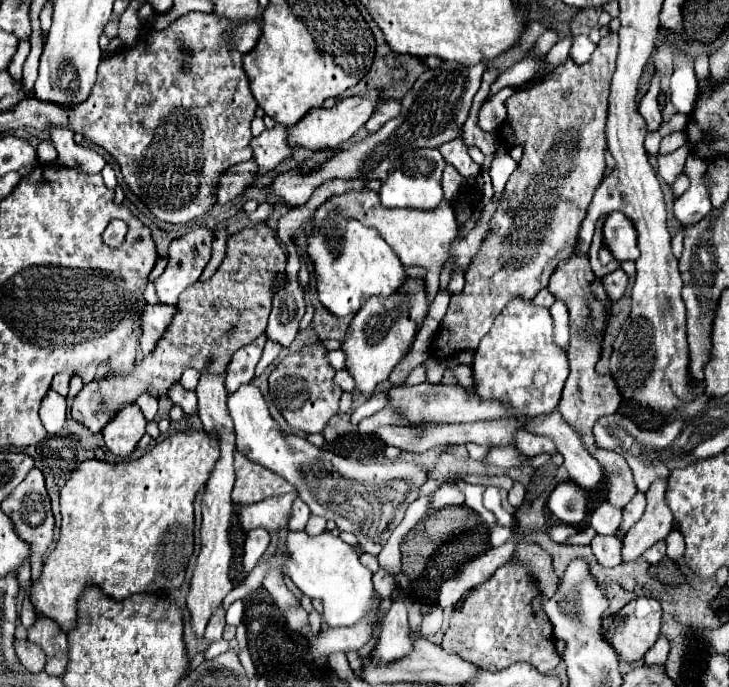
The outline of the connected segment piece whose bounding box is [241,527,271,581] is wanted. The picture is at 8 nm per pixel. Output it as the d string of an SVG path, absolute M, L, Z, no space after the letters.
M259 527L259 529L253 529L253 531L249 531L247 533L242 562L242 581L246 579L253 567L255 567L257 559L259 559L259 557L265 553L265 549L267 549L270 540L270 533L265 531L265 529L261 529L261 527Z

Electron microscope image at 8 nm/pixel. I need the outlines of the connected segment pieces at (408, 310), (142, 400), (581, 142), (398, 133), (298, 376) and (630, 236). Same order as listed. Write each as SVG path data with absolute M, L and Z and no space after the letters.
M407 279L403 291L391 299L367 299L349 323L347 335L343 339L345 369L355 379L357 391L363 397L373 395L381 385L387 385L387 379L395 365L409 353L417 329L427 315L425 303L425 283L421 279Z
M143 393L143 395L137 397L135 403L141 407L145 419L147 419L147 421L153 421L153 417L155 417L155 413L157 413L157 399L153 399L153 395L145 395L145 393Z
M609 33L599 41L591 61L579 65L569 57L543 81L515 89L515 93L505 101L507 119L501 137L507 145L521 143L525 151L519 161L519 169L511 175L511 179L505 185L505 201L503 207L495 213L493 235L485 239L479 255L473 259L465 275L465 289L461 295L453 299L447 315L441 321L441 331L433 339L431 351L437 357L447 357L463 349L477 349L479 341L489 333L495 317L509 303L509 299L515 295L533 299L539 293L539 289L547 287L547 281L555 265L561 259L569 257L571 245L577 241L579 225L587 213L593 191L601 183L605 171L603 153L607 149L605 143L607 95L609 95L611 75L615 71L617 47L619 47L617 33Z
M441 63L433 69L427 69L419 75L413 89L403 97L401 101L401 115L385 123L377 133L363 139L361 143L339 151L333 159L329 159L319 169L313 169L307 175L299 175L297 171L279 173L269 185L267 191L275 197L281 197L287 205L299 207L303 205L315 187L329 179L381 179L385 181L389 177L389 171L393 171L393 163L397 155L409 149L419 147L439 147L447 141L453 141L457 137L457 129L465 123L473 95L479 91L481 75L483 75L485 63L477 63L471 67L457 65L457 63Z
M321 343L303 347L297 353L289 353L269 373L269 397L281 411L289 427L301 429L303 433L323 433L327 421L337 413L341 389L333 385L335 369L325 359L327 349Z
M611 211L607 215L603 225L603 239L615 259L635 261L639 257L637 231L633 223L629 223L629 219L625 219L625 215L621 215L619 211Z

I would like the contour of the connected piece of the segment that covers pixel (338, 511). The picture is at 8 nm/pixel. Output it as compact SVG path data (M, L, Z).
M247 383L229 395L227 409L235 423L237 451L255 463L285 475L285 481L297 489L297 495L309 505L313 515L333 519L339 531L353 533L365 553L381 553L391 531L401 523L407 505L417 499L417 491L427 477L427 469L415 463L363 463L319 449L301 435L285 435L279 429L279 423L269 415L265 399L253 383Z

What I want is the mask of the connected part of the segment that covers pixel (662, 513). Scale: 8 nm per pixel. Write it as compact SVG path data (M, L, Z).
M659 479L647 491L647 509L623 539L623 563L643 555L645 549L665 539L673 529L673 515L665 505L667 479Z

